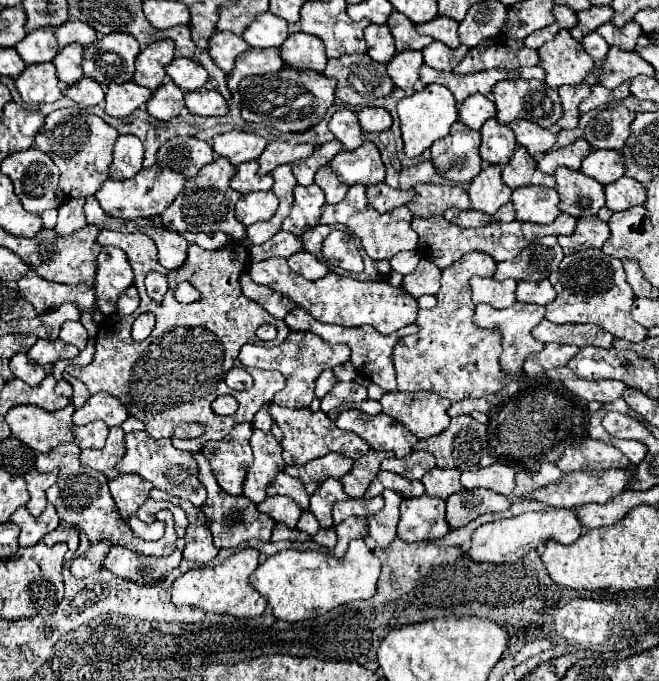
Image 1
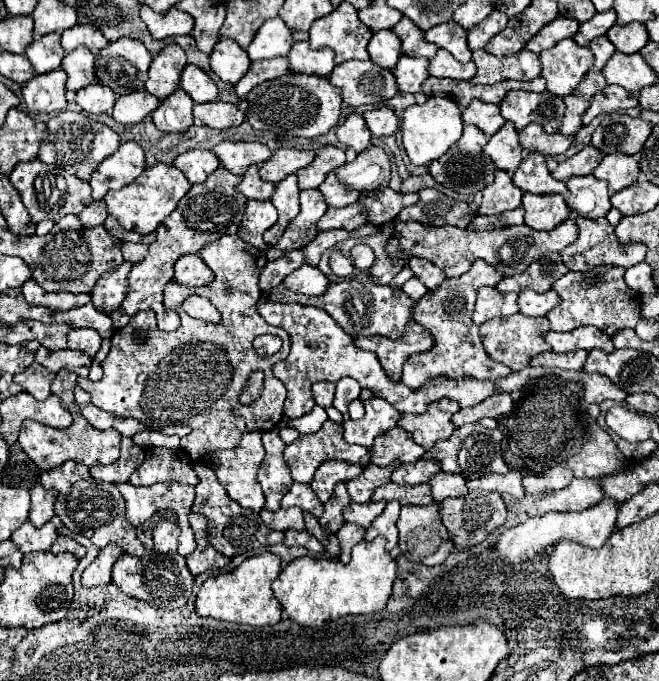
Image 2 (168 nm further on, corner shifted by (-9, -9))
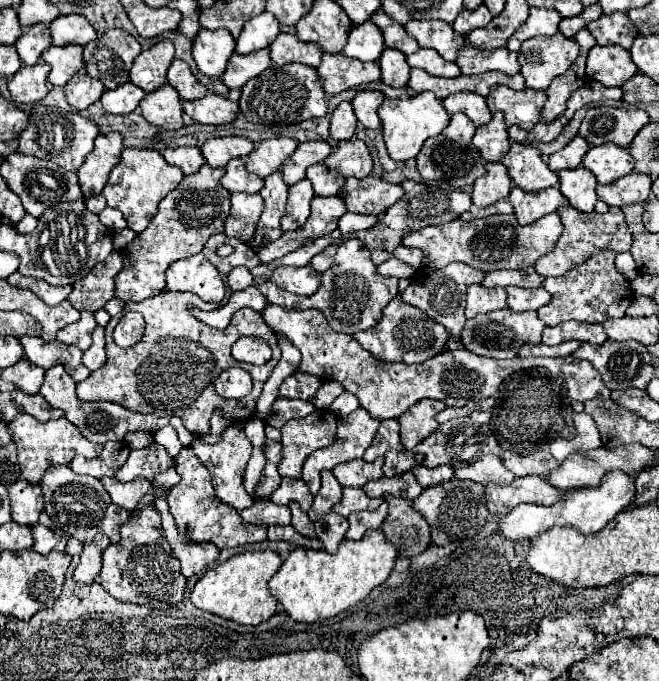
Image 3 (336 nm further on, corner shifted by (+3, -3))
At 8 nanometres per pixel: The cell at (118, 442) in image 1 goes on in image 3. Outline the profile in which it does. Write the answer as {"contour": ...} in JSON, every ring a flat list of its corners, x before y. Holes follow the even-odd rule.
{"contour":[[108,441,102,449,102,453,94,459,84,459,80,455,76,455,72,461,70,461,70,469,74,473,80,473,80,475,90,475,90,477,96,477,96,479,102,479,102,477,114,477,116,471,124,465,124,461,128,459,128,445,124,441]]}

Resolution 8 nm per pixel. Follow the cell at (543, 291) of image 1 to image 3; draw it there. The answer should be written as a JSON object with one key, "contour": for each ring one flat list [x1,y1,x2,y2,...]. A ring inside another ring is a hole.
{"contour":[[506,287,508,307,514,311,538,311,542,305,550,303,550,293,544,287,538,289,520,289]]}

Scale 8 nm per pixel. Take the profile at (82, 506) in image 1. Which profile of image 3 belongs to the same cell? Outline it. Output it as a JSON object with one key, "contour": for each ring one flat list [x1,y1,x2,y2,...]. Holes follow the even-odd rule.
{"contour":[[66,465,58,469,48,469,40,487,44,493,44,509,52,519,52,523,82,543,90,543,96,533,106,533,114,543,116,539,120,539,118,535,120,527,130,519,130,511,114,505,108,491,98,479,76,475]]}

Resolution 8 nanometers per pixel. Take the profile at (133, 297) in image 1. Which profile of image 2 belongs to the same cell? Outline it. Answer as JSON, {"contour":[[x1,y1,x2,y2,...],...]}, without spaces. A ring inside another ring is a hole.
{"contour":[[220,167,214,173,210,173,204,183,192,185,188,195,180,199,178,207,160,223,158,237,150,245,150,251,144,257,144,261,140,261,138,265,132,265,128,295,122,301,122,305,110,315,112,323,116,323,114,325,116,329,124,327,132,319,132,315,136,315,138,311,144,311,144,309,154,309,158,313,159,316,156,314,156,317,159,329,174,331,179,327,179,315,166,307,164,310,164,305,162,305,164,285,174,277,172,265,176,263,176,259,180,255,198,253,202,245,208,245,208,243,220,239,220,235,236,235,238,225,244,215,244,203,246,203,246,197,236,191,238,183,240,183,240,175,232,175,230,171]]}

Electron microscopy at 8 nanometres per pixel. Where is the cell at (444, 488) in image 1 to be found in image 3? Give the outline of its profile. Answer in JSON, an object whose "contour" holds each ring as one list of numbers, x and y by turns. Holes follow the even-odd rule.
{"contour":[[416,465,416,467,412,469,412,473,414,473,414,477,418,479,418,483,426,489,426,487,430,487,430,485,438,485,438,483,442,483,442,481,448,481,454,471,452,471,450,465,442,465,442,467,434,467,434,469,428,469,428,467,424,467,424,465]]}

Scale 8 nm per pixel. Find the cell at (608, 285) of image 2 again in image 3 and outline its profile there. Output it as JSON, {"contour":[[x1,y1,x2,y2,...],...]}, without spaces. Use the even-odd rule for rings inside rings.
{"contour":[[606,249,592,255,588,261,576,265,572,271,560,277,544,279,544,289,552,295,552,301,546,307,538,309,538,317,548,327,554,327,570,319,586,323,604,323,612,317,624,317,634,293,630,289,630,281,616,269,614,259,616,253,612,249]]}

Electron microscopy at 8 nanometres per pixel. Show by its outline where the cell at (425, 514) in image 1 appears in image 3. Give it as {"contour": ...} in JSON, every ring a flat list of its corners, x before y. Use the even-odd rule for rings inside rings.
{"contour":[[384,495,388,501,388,517,382,525,382,531,388,535,388,539,396,545,398,553,404,557,420,555,430,545,430,527,412,509,412,501,400,499,394,495]]}

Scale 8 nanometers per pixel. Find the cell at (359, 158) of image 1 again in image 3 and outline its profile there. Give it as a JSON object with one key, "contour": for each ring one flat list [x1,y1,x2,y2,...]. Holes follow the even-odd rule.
{"contour":[[348,139,340,141,338,147,328,155,324,161,330,169,340,171,344,177,356,177,364,179,372,171,372,157,364,141,360,139]]}

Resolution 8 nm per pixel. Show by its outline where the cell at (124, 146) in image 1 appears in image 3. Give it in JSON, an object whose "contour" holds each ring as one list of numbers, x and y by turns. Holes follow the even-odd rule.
{"contour":[[106,133,96,137,92,153,88,153,84,165,78,169,78,181,84,197,92,197,102,191,108,181,108,173,120,161,122,149,120,133]]}

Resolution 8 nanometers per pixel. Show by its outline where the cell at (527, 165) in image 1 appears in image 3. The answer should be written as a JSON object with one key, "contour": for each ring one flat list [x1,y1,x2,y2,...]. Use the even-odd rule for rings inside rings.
{"contour":[[512,143,508,153,500,159,508,167,512,181,528,193,542,191,546,187,554,187,558,183,558,175,550,171,542,153,530,145]]}

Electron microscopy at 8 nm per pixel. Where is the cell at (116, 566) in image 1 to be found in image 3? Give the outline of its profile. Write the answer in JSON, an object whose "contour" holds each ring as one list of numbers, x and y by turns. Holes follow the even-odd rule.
{"contour":[[146,507,140,515,132,515,132,521,120,529,120,541,104,549,100,585,120,601,136,601,136,605,166,609,166,615,180,615,180,607,184,607,180,605,180,599,184,599,186,579,180,573,180,563,168,541,162,537,160,515,154,507]]}

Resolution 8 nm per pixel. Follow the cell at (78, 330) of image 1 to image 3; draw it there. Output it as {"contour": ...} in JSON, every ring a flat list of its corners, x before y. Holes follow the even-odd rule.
{"contour":[[84,311,76,323,70,323,64,329,60,329,60,333,58,333,56,339,62,341,62,343,66,343,66,345,76,345,78,349,86,351,92,345,90,335,92,335,94,327,96,327,94,313]]}

